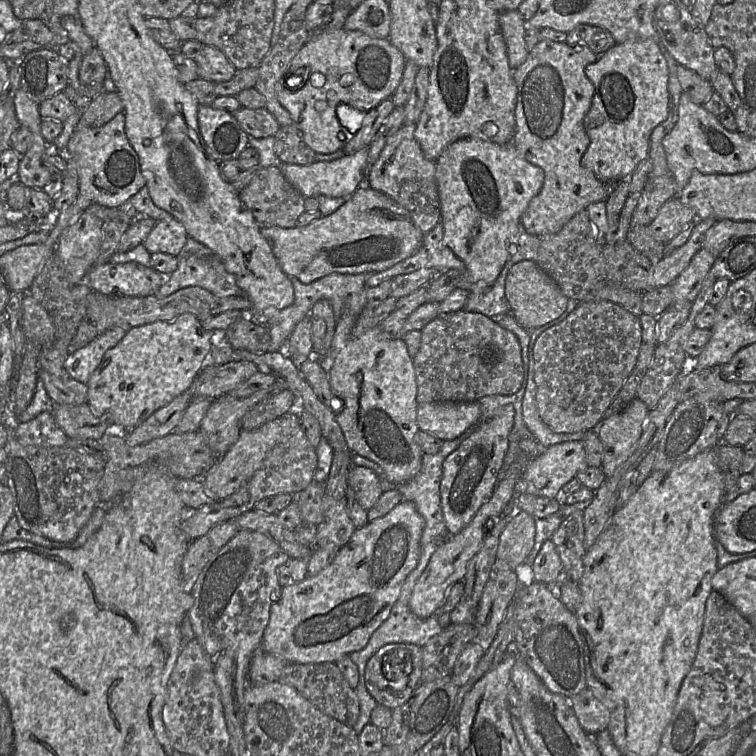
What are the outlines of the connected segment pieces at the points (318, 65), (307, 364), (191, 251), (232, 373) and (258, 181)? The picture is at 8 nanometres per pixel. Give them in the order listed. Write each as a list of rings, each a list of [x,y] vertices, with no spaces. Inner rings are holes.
[[[344,28],[319,30],[311,34],[291,60],[285,79],[275,86],[275,93],[305,143],[316,154],[331,154],[344,149],[352,137],[352,133],[338,120],[338,105],[345,104],[358,111],[368,112],[383,100],[391,98],[401,82],[405,62],[403,54],[389,39],[374,38],[361,31]],[[299,68],[309,71],[308,80],[299,89],[294,89],[297,86],[294,81],[291,84],[293,87],[288,88],[288,79]],[[318,100],[327,102],[327,108],[320,113],[315,109]]]
[[[309,357],[298,368],[309,383],[318,399],[332,412],[338,413],[343,408],[343,402],[333,393],[327,371],[316,357]]]
[[[188,237],[177,259],[177,268],[169,276],[166,276],[163,284],[155,293],[157,298],[166,298],[187,287],[203,288],[215,297],[245,296],[243,291],[237,286],[235,276],[226,271],[221,260],[210,249],[193,238]]]
[[[235,360],[223,365],[206,364],[192,384],[194,399],[216,400],[228,394],[257,371],[256,365],[246,360]]]
[[[275,166],[256,168],[249,184],[239,192],[239,198],[260,227],[296,227],[298,218],[306,211],[305,197],[289,183],[282,171]]]

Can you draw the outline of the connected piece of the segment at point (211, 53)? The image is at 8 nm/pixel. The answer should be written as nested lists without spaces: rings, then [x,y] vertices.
[[[203,45],[195,61],[199,78],[214,83],[230,81],[237,72],[226,55],[211,45]]]

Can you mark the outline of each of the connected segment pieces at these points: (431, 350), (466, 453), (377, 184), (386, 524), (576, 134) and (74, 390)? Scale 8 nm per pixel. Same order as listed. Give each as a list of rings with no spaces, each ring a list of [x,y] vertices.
[[[462,309],[439,314],[421,330],[421,344],[413,366],[418,404],[478,402],[489,395],[513,395],[524,378],[521,346],[515,334],[484,314]]]
[[[506,405],[487,422],[478,422],[477,429],[443,462],[440,484],[441,507],[449,535],[461,532],[482,505],[487,503],[498,483],[509,448],[509,435],[514,426],[515,409]]]
[[[405,123],[391,136],[377,161],[368,169],[369,187],[405,208],[413,224],[427,234],[440,222],[440,202],[435,172],[436,163],[427,159],[414,137],[416,123]]]
[[[407,500],[401,501],[385,516],[356,529],[330,565],[314,576],[282,588],[279,599],[270,607],[270,618],[260,648],[288,663],[336,662],[363,649],[373,632],[390,615],[407,576],[416,568],[423,529],[422,516]]]
[[[540,40],[528,53],[523,64],[513,70],[517,87],[515,108],[515,133],[513,145],[528,162],[540,167],[544,172],[544,183],[540,192],[530,201],[521,217],[524,230],[538,237],[554,234],[578,212],[586,210],[595,202],[609,195],[615,183],[604,183],[594,172],[584,165],[584,155],[590,139],[584,127],[584,119],[590,110],[594,95],[594,85],[585,74],[585,67],[594,63],[598,55],[585,45],[570,46],[566,42]]]
[[[40,369],[38,373],[45,389],[55,405],[78,406],[87,404],[87,385],[71,377],[59,378]]]

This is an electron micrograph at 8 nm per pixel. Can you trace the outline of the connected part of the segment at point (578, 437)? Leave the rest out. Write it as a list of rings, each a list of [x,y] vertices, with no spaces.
[[[573,299],[568,300],[565,312],[557,319],[538,327],[530,332],[530,343],[528,346],[529,366],[527,371],[527,384],[522,402],[523,418],[525,424],[535,440],[542,449],[552,445],[570,442],[582,441],[586,432],[576,433],[555,433],[540,418],[536,401],[536,383],[534,382],[534,358],[533,348],[537,338],[547,329],[563,321],[572,311],[574,311],[580,302]]]

